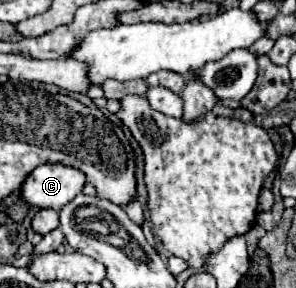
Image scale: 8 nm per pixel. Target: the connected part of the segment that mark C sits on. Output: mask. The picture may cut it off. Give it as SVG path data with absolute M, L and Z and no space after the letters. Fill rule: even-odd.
M43 164L27 176L21 194L29 206L61 210L83 190L83 186L85 174L81 170L63 164Z

